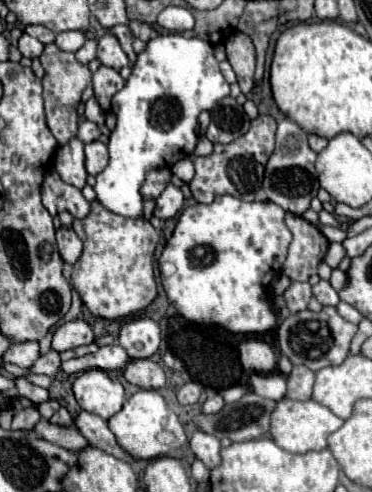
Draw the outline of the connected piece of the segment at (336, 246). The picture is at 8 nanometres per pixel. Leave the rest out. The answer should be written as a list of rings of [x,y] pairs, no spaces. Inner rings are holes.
[[[331,243],[331,245],[329,245],[329,251],[327,251],[327,255],[325,255],[323,261],[325,261],[331,269],[337,269],[343,257],[345,257],[345,247],[343,247],[343,243]]]

